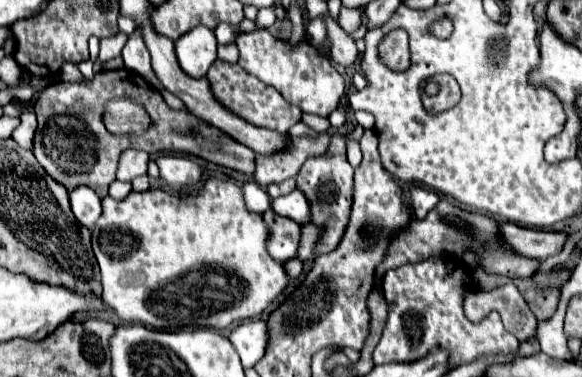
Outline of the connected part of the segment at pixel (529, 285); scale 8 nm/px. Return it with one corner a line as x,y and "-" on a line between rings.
514,278
514,285
526,299
537,320
545,321
553,316
560,300
560,291
556,288
537,290
532,278

